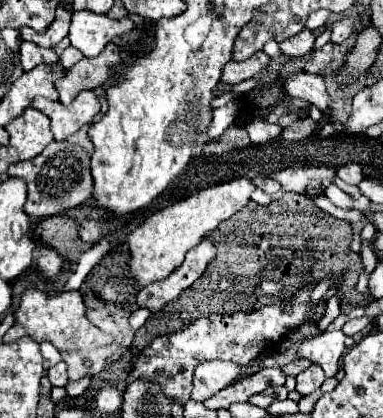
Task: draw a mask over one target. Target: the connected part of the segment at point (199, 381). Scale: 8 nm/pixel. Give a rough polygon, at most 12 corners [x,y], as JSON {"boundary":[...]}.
{"boundary":[[221,360],[195,368],[191,398],[203,402],[245,374]]}

